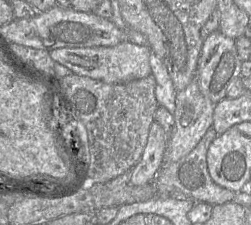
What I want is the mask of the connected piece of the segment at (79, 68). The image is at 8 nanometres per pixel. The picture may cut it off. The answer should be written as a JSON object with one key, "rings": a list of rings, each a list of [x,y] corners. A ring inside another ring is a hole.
{"rings":[[[127,40],[111,47],[57,48],[50,51],[49,54],[55,62],[67,67],[74,74],[90,77],[108,84],[126,83],[145,78],[151,74],[150,47],[134,44]]]}

